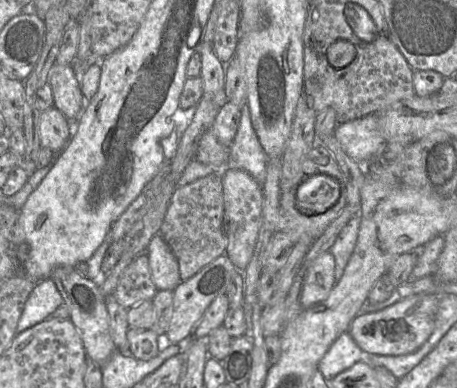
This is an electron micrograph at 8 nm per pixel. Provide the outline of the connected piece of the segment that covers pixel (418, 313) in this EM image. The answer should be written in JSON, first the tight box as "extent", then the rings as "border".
{"extent":[348,294,440,356],"border":[[[412,294],[380,311],[358,314],[352,320],[348,332],[364,352],[383,356],[413,353],[432,334],[439,302],[440,296],[436,294]]]}

